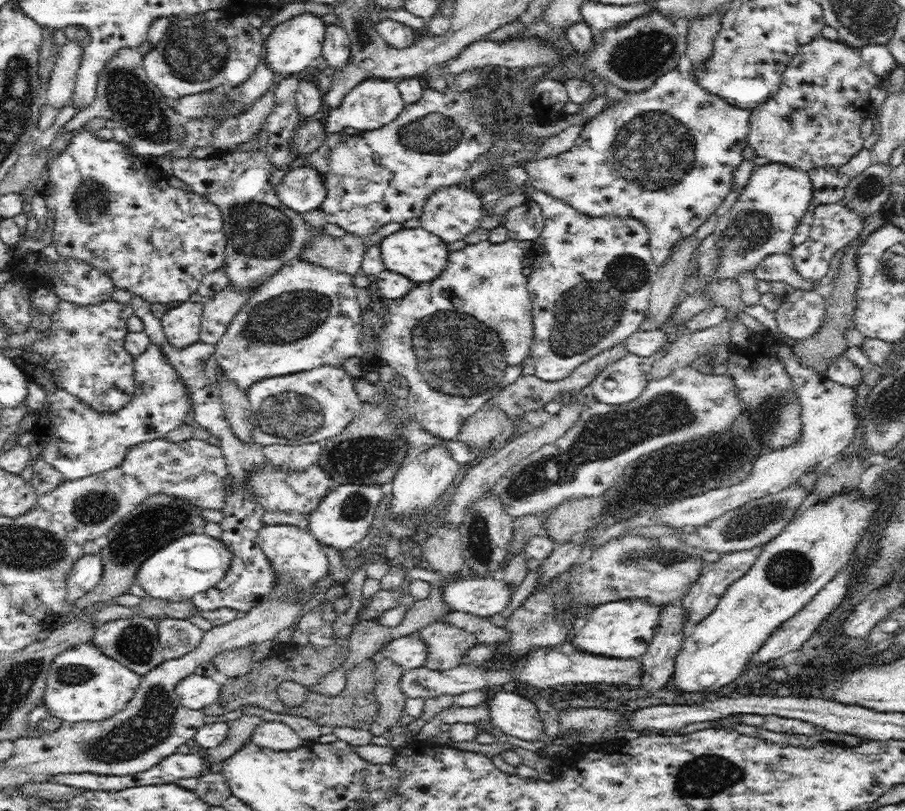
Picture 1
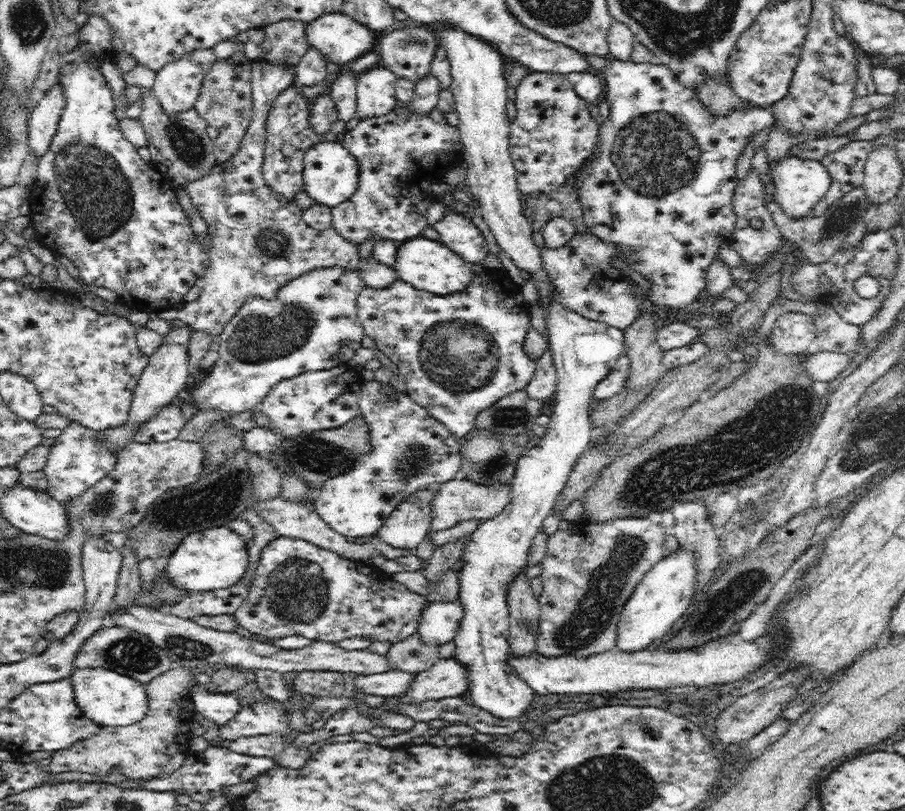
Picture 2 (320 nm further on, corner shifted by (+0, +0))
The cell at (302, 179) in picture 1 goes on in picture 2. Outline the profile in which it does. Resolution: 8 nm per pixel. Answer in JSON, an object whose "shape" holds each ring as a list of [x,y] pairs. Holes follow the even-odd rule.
{"shape":[[[323,139],[313,144],[302,160],[303,191],[310,200],[332,207],[350,198],[358,183],[358,163],[338,141]]]}

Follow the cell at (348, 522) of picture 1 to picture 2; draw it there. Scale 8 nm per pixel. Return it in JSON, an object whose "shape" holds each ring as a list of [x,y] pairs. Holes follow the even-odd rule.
{"shape":[[[358,378],[357,404],[361,415],[370,424],[372,435],[372,452],[364,457],[360,465],[356,465],[350,472],[328,479],[313,499],[315,512],[330,530],[348,538],[357,536],[372,536],[377,534],[386,518],[416,488],[432,487],[439,489],[439,485],[454,477],[461,470],[461,451],[457,438],[446,429],[438,420],[429,416],[429,413],[416,405],[406,393],[398,392],[390,384],[382,384],[376,380]]]}

